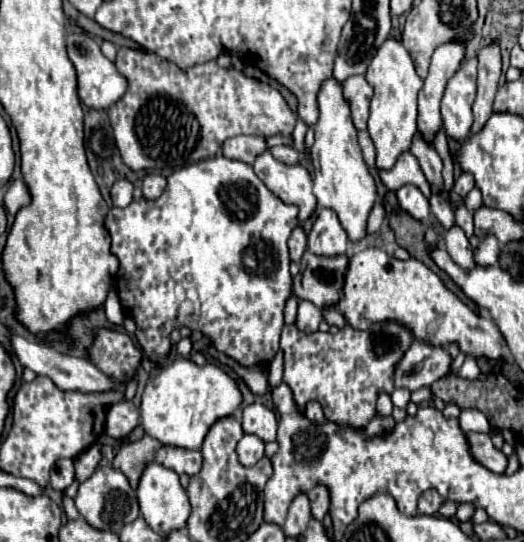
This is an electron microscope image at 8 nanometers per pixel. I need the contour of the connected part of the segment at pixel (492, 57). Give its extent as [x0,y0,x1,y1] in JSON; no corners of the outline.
[472,40,502,132]

